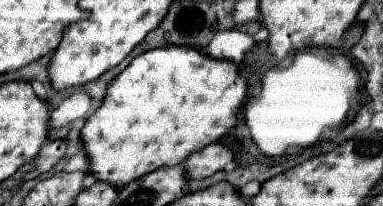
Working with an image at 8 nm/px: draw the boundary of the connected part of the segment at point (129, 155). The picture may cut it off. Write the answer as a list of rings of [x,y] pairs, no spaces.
[[[160,47],[134,57],[134,61],[108,85],[102,105],[86,119],[80,131],[84,153],[90,163],[88,173],[92,173],[96,181],[124,187],[156,169],[180,165],[190,153],[218,141],[234,127],[236,113],[244,105],[246,93],[248,85],[234,63],[200,55],[194,47]]]

